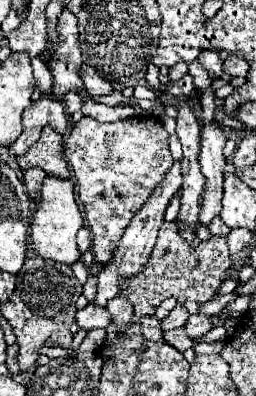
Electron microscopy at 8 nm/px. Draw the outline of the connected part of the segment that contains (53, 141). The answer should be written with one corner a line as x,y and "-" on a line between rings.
45,126
41,130
41,138
21,156
17,158
21,170
25,168
41,168
51,176
69,178
71,172
63,158
63,136
57,134
53,128

